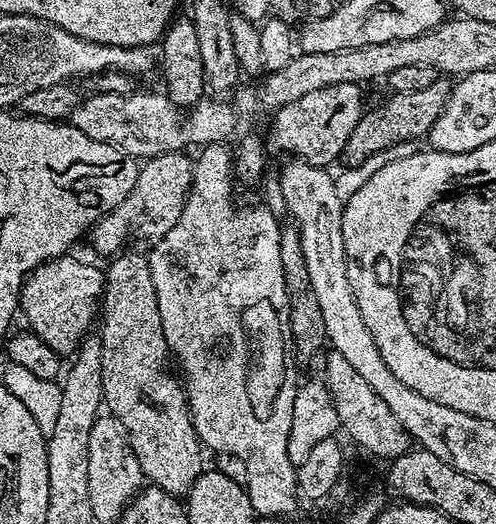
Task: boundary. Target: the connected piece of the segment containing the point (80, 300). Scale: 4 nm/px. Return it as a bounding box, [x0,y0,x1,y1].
[19,254,104,358]

